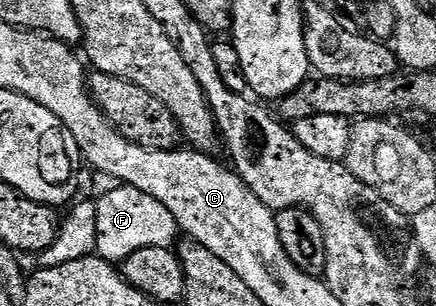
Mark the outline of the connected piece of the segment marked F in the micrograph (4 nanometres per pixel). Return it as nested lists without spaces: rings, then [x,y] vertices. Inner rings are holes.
[[[122,185],[117,191],[97,200],[96,212],[98,213],[98,237],[96,238],[95,252],[99,258],[111,263],[121,263],[131,253],[136,253],[139,249],[173,246],[176,235],[179,236],[180,233],[176,218],[160,201],[130,185]]]

